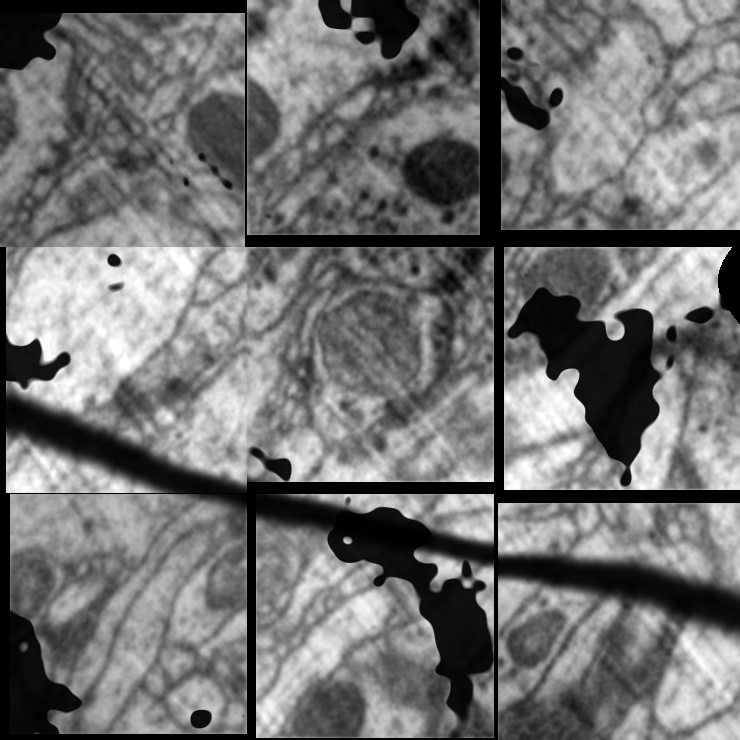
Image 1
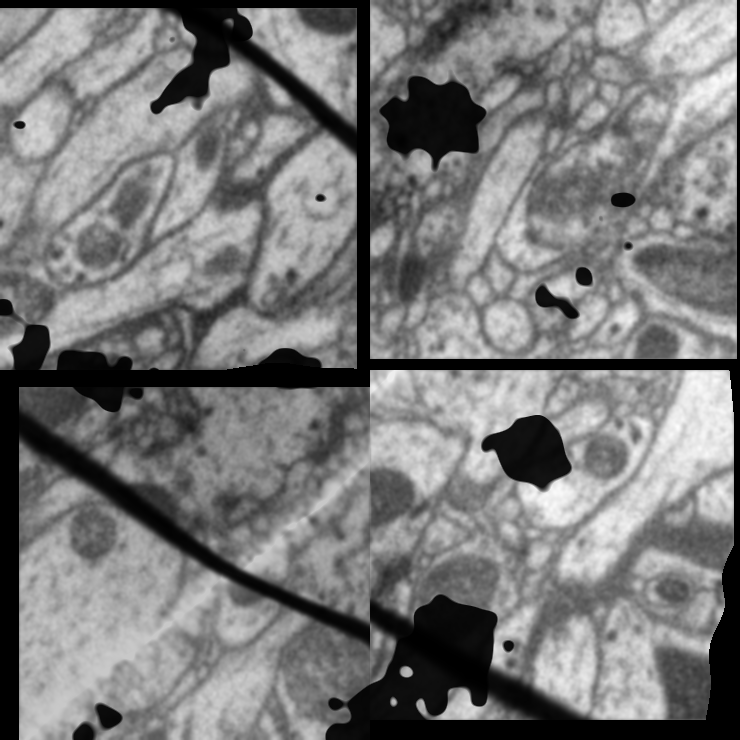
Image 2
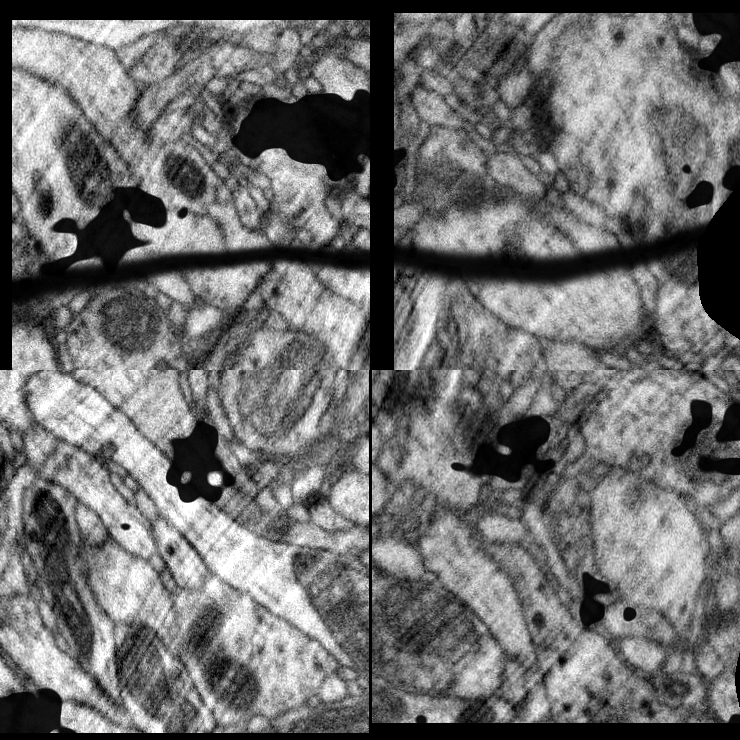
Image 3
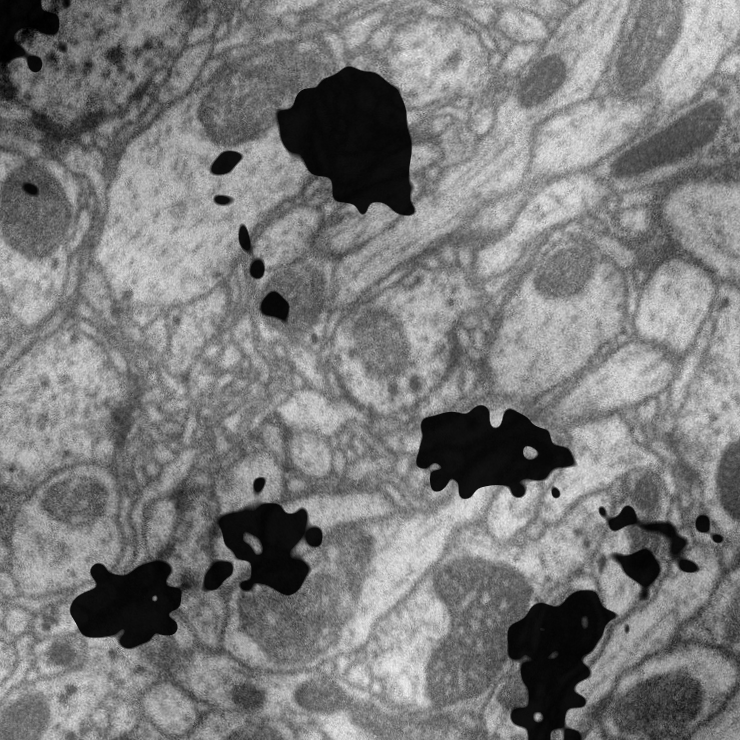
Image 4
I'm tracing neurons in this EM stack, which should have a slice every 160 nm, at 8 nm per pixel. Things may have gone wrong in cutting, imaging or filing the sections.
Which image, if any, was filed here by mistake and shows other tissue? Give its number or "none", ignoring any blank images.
none

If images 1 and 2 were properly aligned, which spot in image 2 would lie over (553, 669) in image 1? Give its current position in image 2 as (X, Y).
(127, 266)

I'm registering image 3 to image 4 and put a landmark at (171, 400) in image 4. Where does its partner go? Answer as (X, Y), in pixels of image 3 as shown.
(507, 402)

